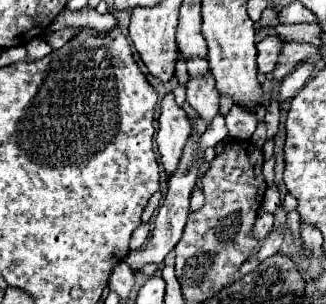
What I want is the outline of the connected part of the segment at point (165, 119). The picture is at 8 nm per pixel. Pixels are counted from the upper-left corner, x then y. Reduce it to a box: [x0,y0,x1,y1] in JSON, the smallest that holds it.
[156,92,192,176]

